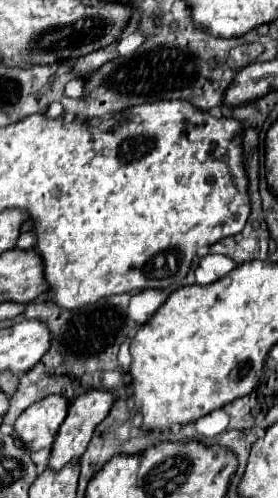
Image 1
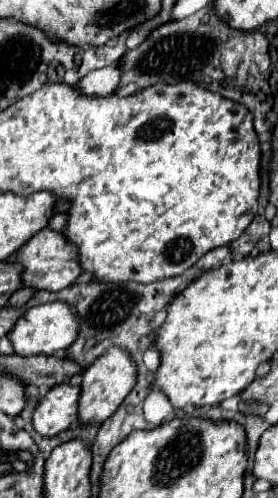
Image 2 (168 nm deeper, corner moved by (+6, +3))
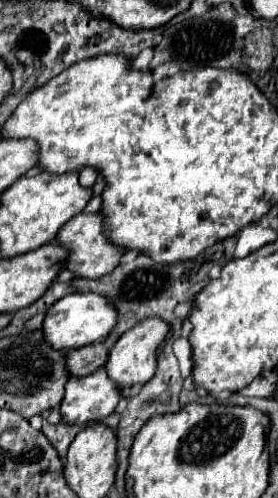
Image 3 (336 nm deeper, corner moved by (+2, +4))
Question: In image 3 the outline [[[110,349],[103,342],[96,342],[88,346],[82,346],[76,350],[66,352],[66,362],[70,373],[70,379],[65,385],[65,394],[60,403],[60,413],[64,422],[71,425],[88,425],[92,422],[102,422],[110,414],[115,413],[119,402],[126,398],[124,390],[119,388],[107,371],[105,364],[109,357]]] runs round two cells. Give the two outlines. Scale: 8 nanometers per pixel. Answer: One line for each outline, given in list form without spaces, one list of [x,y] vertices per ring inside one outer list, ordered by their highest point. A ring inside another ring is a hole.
[[[103,342],[82,346],[66,352],[66,362],[70,377],[83,377],[93,374],[95,370],[105,366],[110,349]]]
[[[105,368],[95,370],[83,377],[70,377],[65,385],[65,394],[60,403],[64,422],[71,425],[88,425],[102,422],[115,413],[119,402],[126,398]]]

